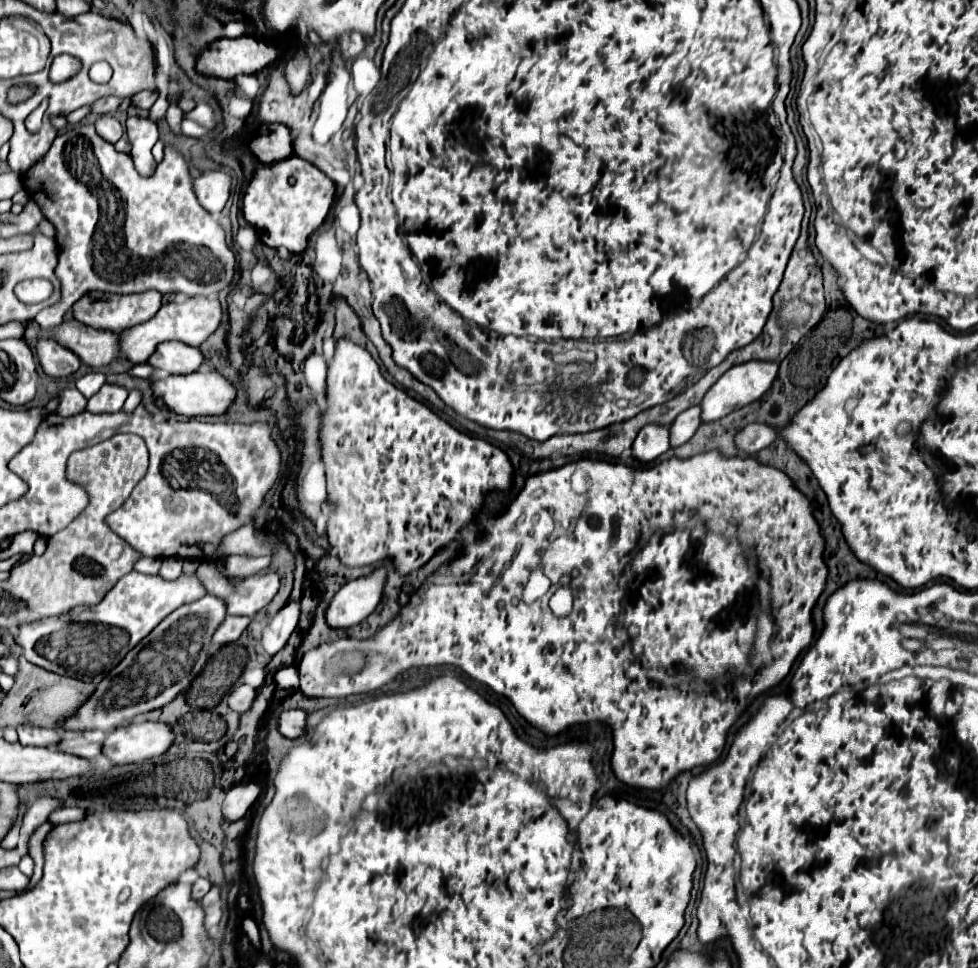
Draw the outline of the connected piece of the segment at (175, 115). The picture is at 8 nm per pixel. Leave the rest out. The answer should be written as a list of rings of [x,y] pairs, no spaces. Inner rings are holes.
[[[170,104],[168,112],[166,112],[166,122],[170,124],[172,132],[176,132],[176,134],[180,134],[180,124],[178,124],[178,120],[182,120],[180,114],[182,114],[182,110],[180,110],[178,106],[172,106],[172,104]]]

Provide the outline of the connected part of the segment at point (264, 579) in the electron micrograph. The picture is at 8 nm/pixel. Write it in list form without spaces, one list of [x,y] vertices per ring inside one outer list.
[[[205,557],[201,562],[202,564],[197,570],[199,580],[208,594],[220,596],[220,600],[224,600],[228,614],[234,614],[234,616],[252,618],[258,610],[262,610],[276,596],[276,592],[280,588],[280,576],[272,574],[272,572],[256,574],[256,576],[234,582],[218,572],[212,558]]]

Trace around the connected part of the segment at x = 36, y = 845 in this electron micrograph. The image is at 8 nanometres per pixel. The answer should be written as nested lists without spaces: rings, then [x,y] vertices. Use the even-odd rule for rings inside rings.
[[[50,822],[40,824],[40,828],[36,828],[36,832],[30,836],[28,840],[28,854],[34,860],[34,872],[30,876],[30,882],[25,890],[31,890],[38,884],[38,880],[42,878],[42,866],[44,866],[44,856],[42,856],[42,842],[46,838],[46,834],[52,830]]]

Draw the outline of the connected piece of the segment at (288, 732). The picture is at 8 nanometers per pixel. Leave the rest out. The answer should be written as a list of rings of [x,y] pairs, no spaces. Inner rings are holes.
[[[286,710],[278,716],[278,732],[286,738],[298,738],[304,734],[306,712],[302,710]]]

